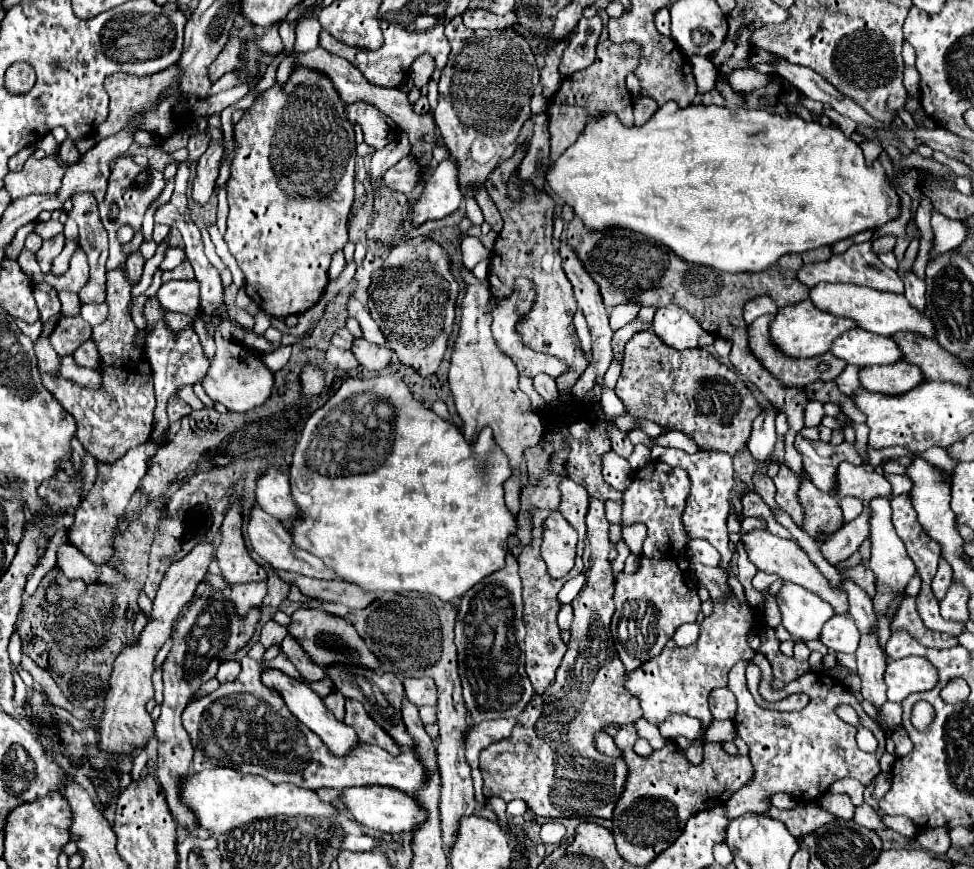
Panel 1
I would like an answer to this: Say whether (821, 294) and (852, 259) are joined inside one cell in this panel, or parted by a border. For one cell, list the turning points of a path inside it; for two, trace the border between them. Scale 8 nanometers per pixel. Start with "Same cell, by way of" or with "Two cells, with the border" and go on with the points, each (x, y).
Two cells, with the border (811, 288), (814, 288), (816, 287), (816, 285), (822, 283), (845, 283), (864, 287), (871, 287), (872, 289), (877, 289), (878, 291), (904, 294)

